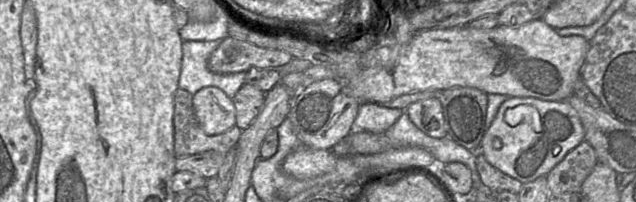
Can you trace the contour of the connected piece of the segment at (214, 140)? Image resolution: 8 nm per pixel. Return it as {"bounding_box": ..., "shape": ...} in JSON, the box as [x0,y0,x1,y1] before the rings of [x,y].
{"bounding_box":[174,88,241,158],"shape":[[[178,88],[174,96],[174,152],[176,158],[206,151],[228,153],[235,148],[241,136],[236,125],[224,133],[208,135],[200,127],[193,108],[193,95]]]}

